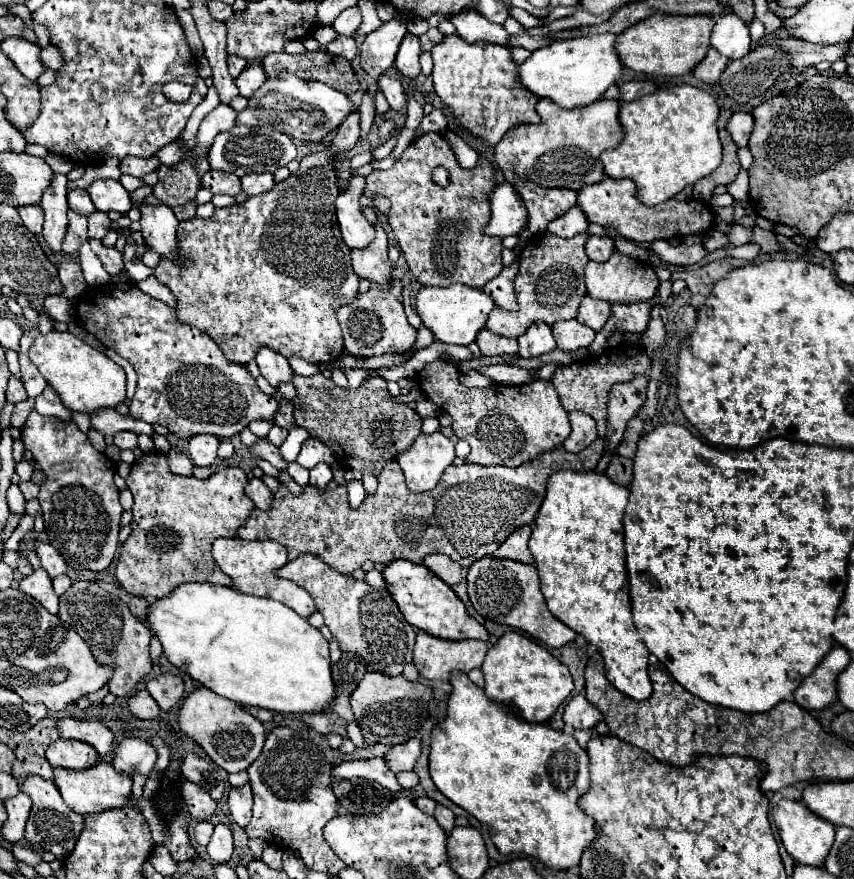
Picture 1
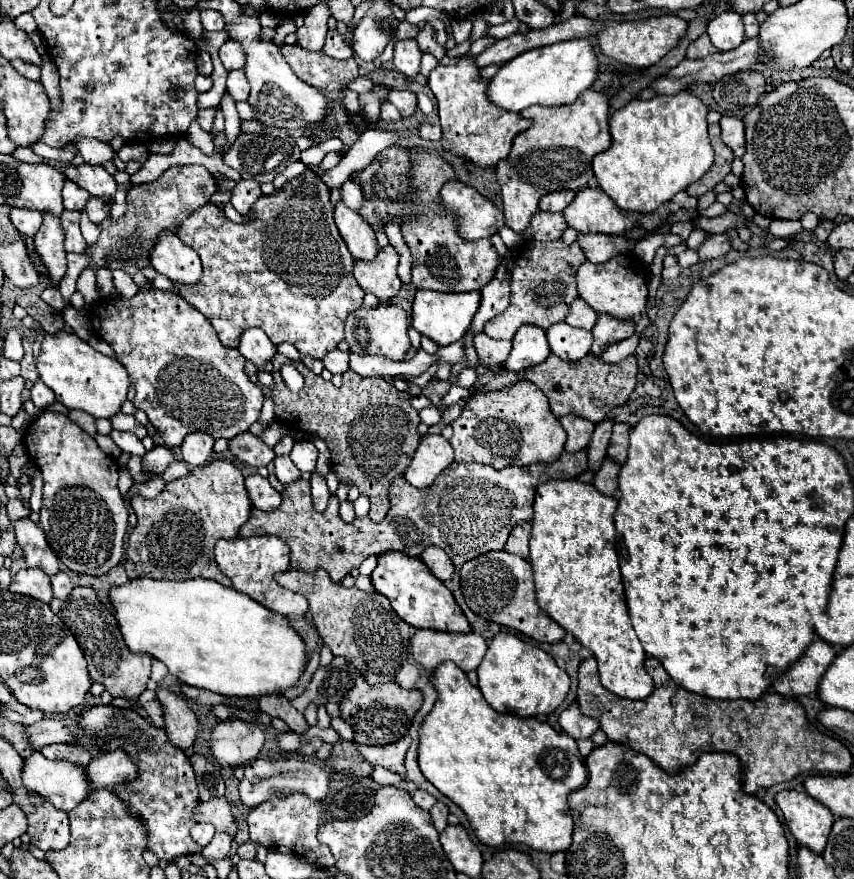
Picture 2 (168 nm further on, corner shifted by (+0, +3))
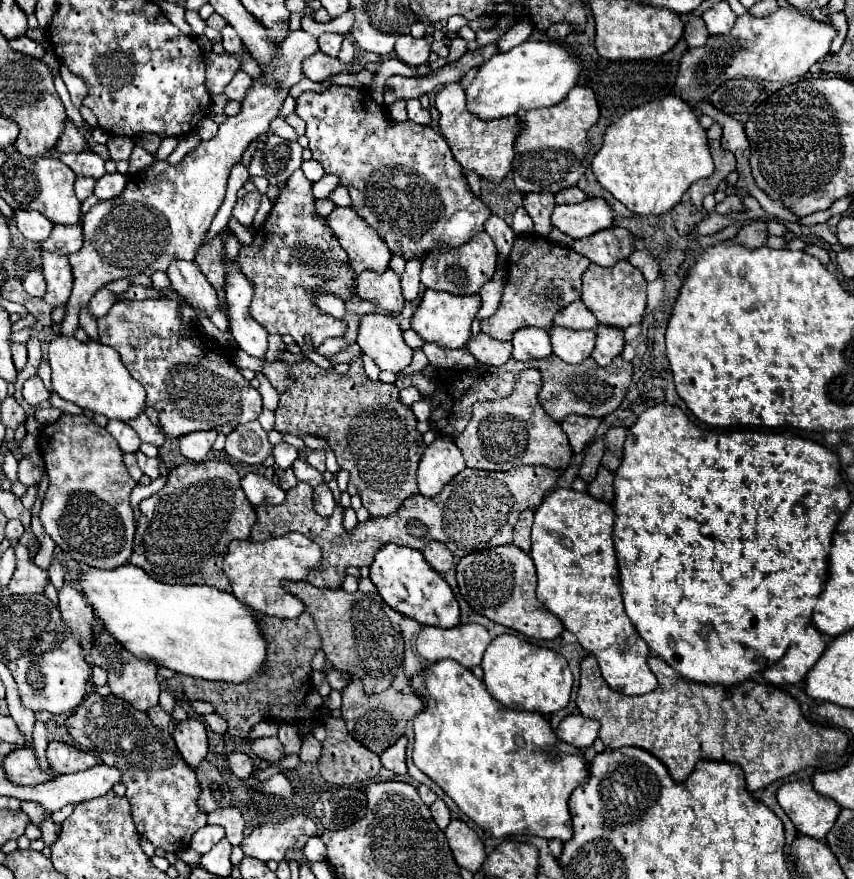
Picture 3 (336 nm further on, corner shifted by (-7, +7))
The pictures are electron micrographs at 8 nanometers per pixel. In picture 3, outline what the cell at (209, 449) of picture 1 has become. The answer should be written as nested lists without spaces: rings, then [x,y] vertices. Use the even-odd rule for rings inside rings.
[[[208,430],[208,432],[188,432],[188,434],[184,434],[184,438],[180,438],[180,452],[188,460],[202,462],[208,456],[212,444],[214,444],[214,438],[216,438],[214,430]]]

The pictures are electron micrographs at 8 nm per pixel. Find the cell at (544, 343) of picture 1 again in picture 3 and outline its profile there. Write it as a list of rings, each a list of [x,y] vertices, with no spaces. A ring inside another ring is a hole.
[[[520,328],[516,330],[512,344],[514,344],[512,358],[522,360],[522,362],[540,360],[552,354],[550,336],[548,336],[548,330],[544,328]]]

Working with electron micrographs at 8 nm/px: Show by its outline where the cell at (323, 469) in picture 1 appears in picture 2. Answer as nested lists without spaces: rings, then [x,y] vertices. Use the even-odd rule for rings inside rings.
[[[315,470],[311,474],[311,496],[313,496],[313,506],[315,510],[323,512],[327,508],[327,500],[329,500],[329,488],[325,478]]]

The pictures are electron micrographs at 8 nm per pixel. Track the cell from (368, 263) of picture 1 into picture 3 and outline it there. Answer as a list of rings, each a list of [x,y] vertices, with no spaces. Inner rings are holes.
[[[388,268],[384,274],[372,274],[366,270],[356,278],[356,292],[362,300],[374,302],[378,312],[400,314],[404,298],[400,298],[400,278]]]

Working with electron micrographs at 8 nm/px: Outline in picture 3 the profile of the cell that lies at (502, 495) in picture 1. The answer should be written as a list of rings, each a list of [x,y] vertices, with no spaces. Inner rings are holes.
[[[516,466],[506,472],[484,472],[466,468],[460,472],[436,498],[424,498],[416,494],[408,498],[396,514],[386,518],[370,518],[356,526],[352,534],[342,528],[342,506],[328,518],[320,518],[312,510],[312,486],[298,482],[286,492],[286,500],[280,506],[260,506],[256,508],[258,522],[252,528],[252,540],[262,542],[290,532],[300,532],[314,540],[322,548],[322,570],[312,570],[308,582],[316,588],[340,588],[344,580],[346,566],[370,566],[376,550],[388,542],[398,546],[408,546],[422,550],[428,540],[440,540],[448,550],[462,558],[472,550],[484,550],[492,546],[512,544],[512,530],[518,522],[522,510],[536,510],[546,492],[556,486],[558,472],[542,466]]]

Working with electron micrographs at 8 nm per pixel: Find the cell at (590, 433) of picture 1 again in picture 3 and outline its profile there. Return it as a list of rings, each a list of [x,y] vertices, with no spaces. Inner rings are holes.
[[[568,416],[560,424],[570,440],[574,454],[580,454],[590,444],[590,440],[596,434],[598,424],[600,424],[600,418],[590,418],[590,416]]]

